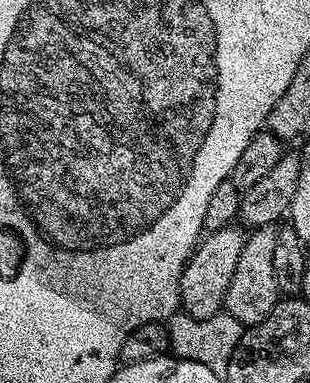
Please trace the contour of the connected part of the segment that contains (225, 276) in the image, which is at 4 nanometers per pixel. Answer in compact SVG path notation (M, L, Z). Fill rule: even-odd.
M231 224L219 230L209 231L199 241L186 262L186 267L182 269L178 300L181 309L193 318L211 318L223 313L228 284L232 284L232 272L236 272L236 260L240 260L240 252L247 239L247 235L241 234L236 227L237 225Z

